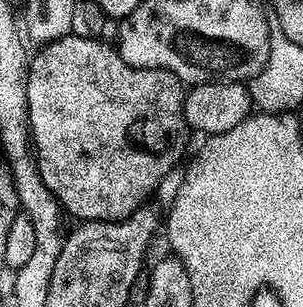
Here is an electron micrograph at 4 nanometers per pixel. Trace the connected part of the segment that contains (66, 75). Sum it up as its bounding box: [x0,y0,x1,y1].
[26,33,190,223]

